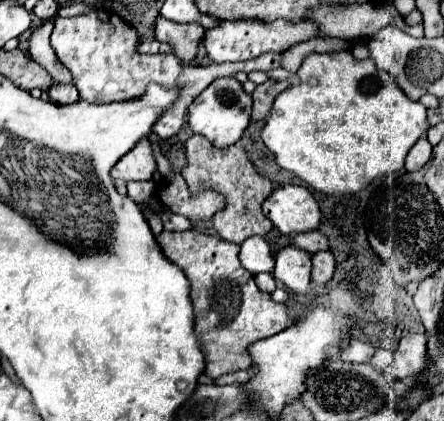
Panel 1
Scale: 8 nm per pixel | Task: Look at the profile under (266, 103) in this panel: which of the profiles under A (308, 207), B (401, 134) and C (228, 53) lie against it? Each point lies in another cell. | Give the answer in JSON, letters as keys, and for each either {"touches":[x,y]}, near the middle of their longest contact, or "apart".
{"A":"apart","B":{"touches":[274,102]},"C":"apart"}

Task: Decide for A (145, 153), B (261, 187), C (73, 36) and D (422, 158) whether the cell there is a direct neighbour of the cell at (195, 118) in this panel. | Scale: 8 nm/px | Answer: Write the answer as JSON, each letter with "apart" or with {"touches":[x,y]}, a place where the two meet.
{"A":"apart","B":{"touches":[213,144]},"C":{"touches":[201,92]},"D":"apart"}

